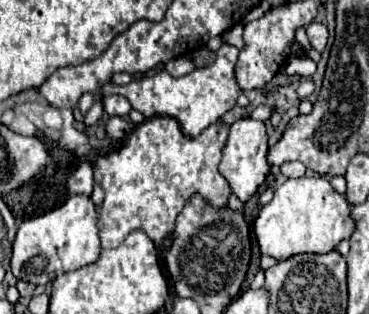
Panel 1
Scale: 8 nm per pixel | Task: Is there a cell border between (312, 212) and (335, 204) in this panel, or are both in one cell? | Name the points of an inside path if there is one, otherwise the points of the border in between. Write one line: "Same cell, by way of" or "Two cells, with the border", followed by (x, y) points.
Same cell, by way of (323, 211)

